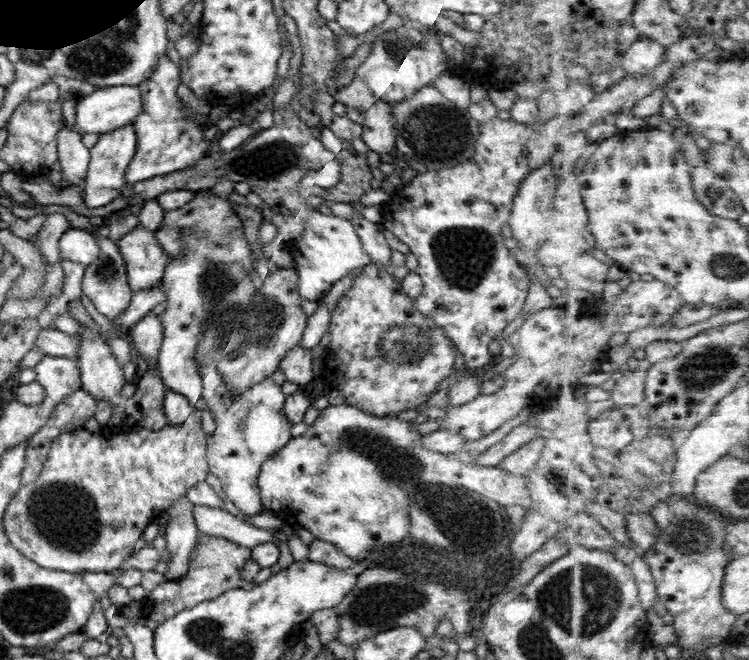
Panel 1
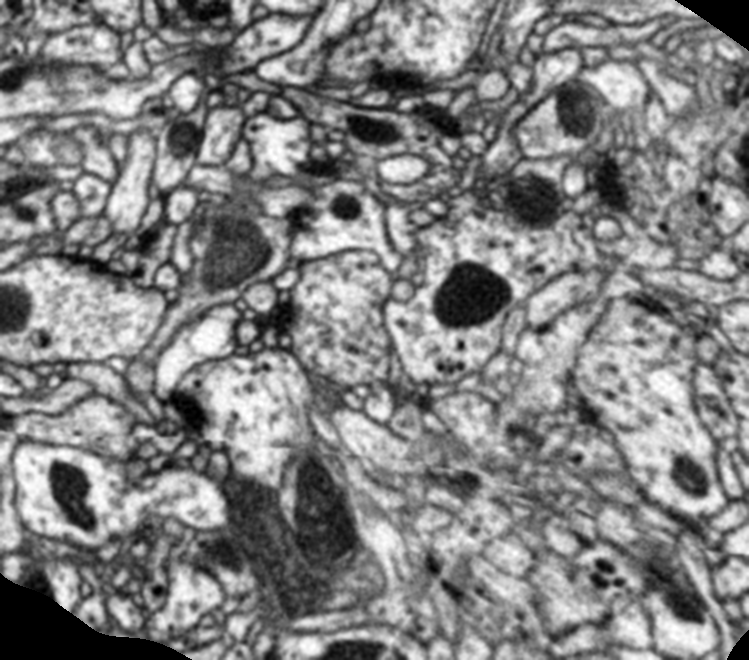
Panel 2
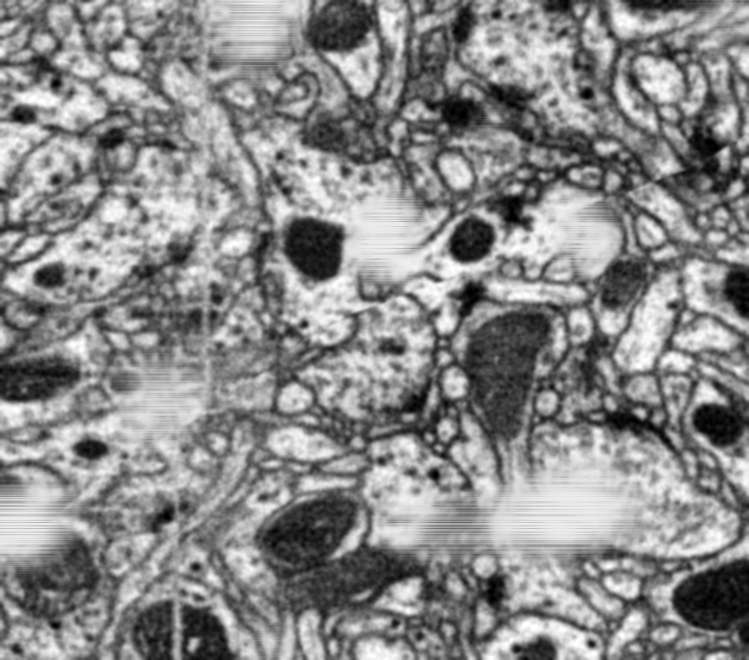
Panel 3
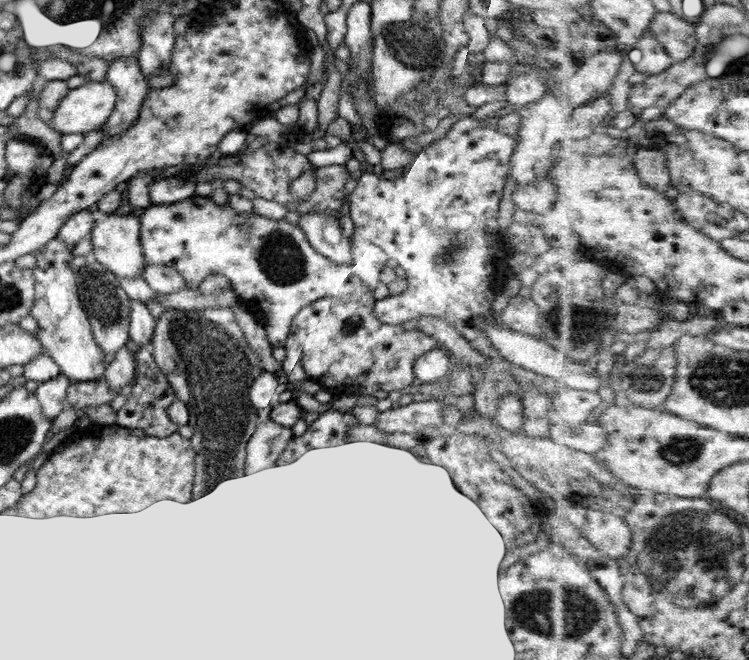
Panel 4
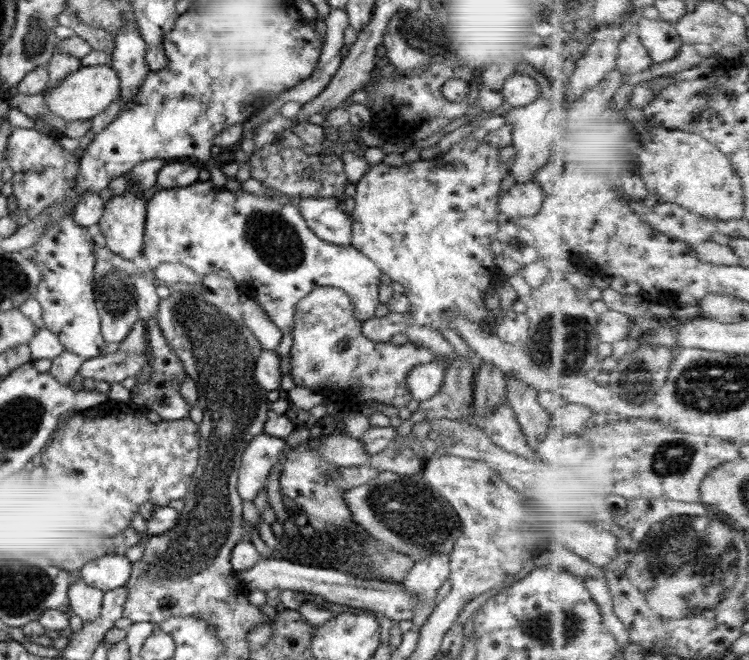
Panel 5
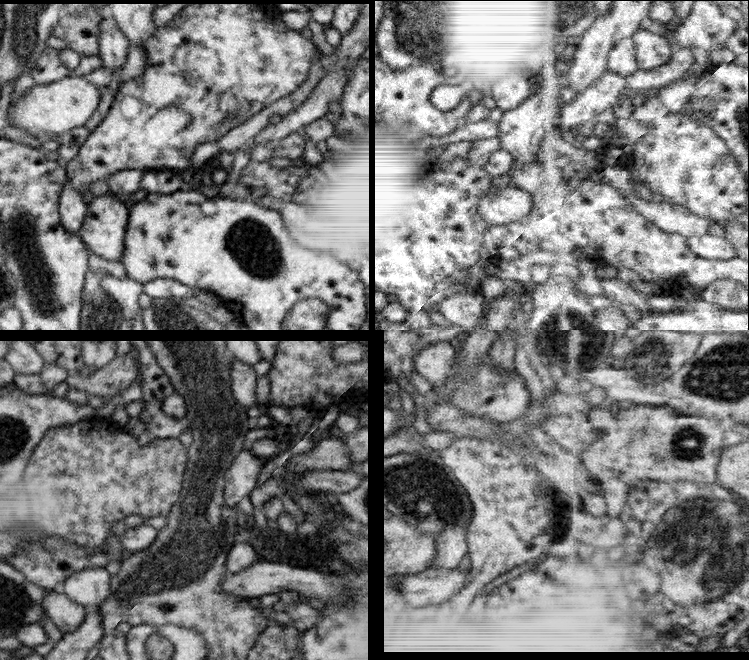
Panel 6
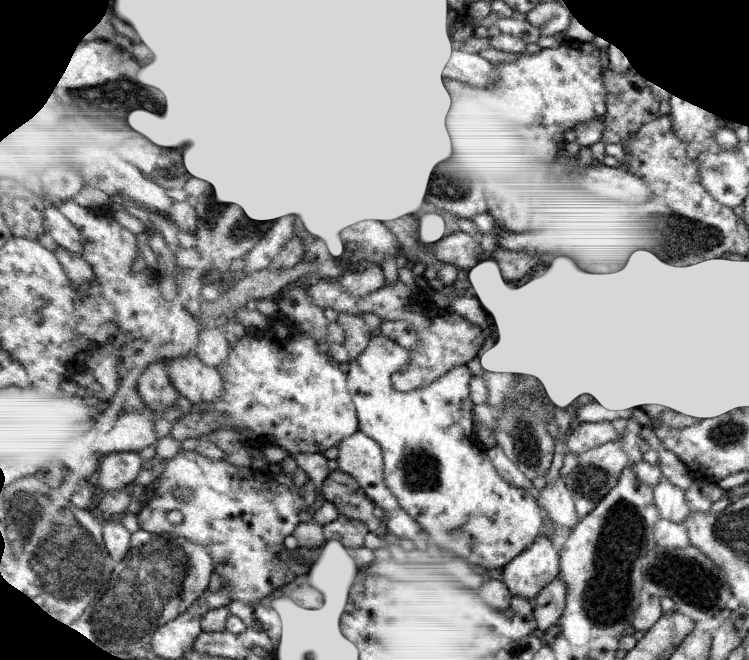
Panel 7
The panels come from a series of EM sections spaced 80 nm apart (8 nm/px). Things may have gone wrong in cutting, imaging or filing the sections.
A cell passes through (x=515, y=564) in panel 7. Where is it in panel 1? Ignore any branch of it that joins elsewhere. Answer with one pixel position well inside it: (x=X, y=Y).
(x=144, y=260)

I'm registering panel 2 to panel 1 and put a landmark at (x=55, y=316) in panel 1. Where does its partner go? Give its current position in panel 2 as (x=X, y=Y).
(x=125, y=146)

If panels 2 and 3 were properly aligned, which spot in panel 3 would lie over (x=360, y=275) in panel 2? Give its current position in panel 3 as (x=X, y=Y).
(x=383, y=315)

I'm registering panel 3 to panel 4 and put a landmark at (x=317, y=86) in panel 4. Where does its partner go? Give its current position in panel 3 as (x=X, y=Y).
(x=442, y=69)

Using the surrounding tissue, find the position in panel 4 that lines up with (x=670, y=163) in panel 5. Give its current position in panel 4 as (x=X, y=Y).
(x=689, y=160)

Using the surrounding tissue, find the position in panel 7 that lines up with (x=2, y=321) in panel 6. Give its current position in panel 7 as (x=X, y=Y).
(x=671, y=533)

